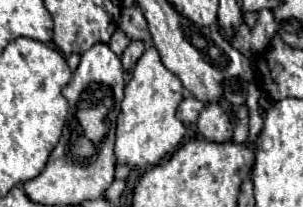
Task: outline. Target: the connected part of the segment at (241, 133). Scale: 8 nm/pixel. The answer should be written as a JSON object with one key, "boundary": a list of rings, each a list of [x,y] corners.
{"boundary":[[[242,104],[238,108],[238,120],[236,120],[236,130],[234,130],[234,142],[244,142],[248,138],[248,106]]]}

